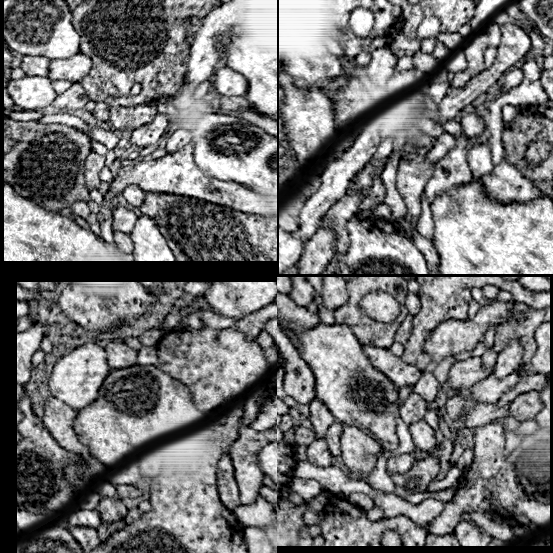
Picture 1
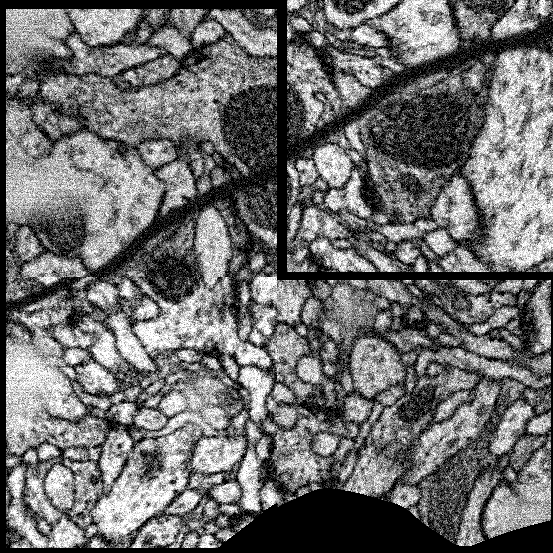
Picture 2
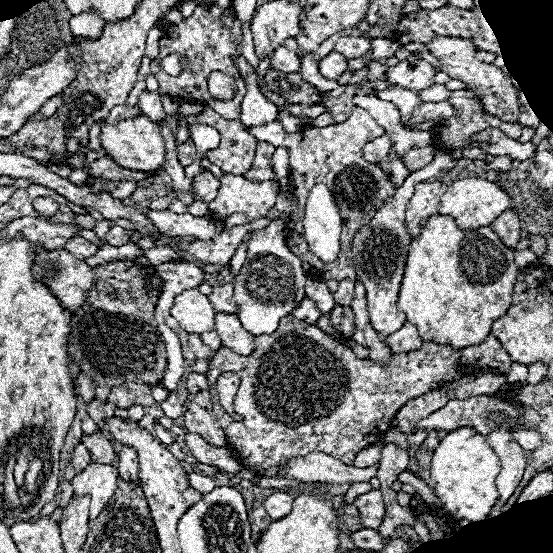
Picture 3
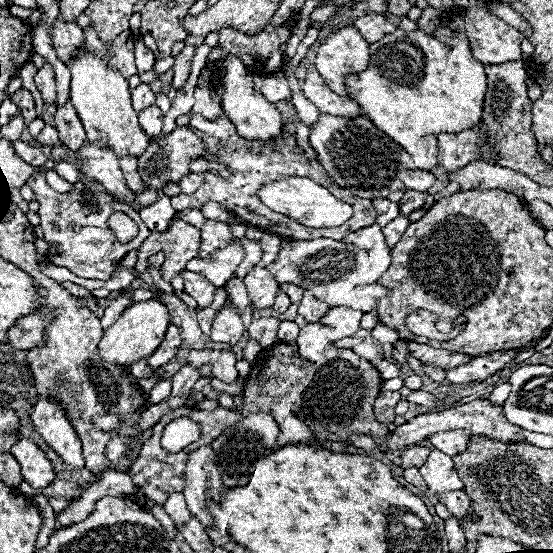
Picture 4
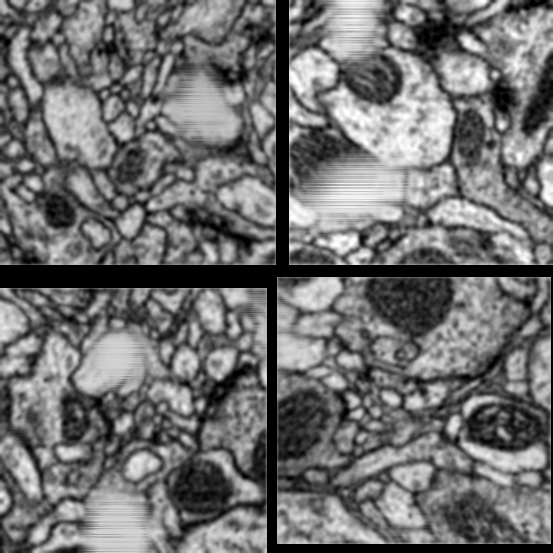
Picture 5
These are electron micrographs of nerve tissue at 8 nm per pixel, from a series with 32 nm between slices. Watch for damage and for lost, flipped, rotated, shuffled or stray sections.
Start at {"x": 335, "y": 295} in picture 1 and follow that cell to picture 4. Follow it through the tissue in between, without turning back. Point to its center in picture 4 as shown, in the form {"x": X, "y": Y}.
{"x": 74, "y": 4}

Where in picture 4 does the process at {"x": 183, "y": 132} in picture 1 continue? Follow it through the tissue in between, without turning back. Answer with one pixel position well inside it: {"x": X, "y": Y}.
{"x": 500, "y": 395}

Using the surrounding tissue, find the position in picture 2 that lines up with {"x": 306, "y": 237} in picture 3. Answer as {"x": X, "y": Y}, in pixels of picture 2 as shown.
{"x": 230, "y": 240}

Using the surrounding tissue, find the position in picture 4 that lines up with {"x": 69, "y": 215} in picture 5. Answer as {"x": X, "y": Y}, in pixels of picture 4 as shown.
{"x": 98, "y": 207}

